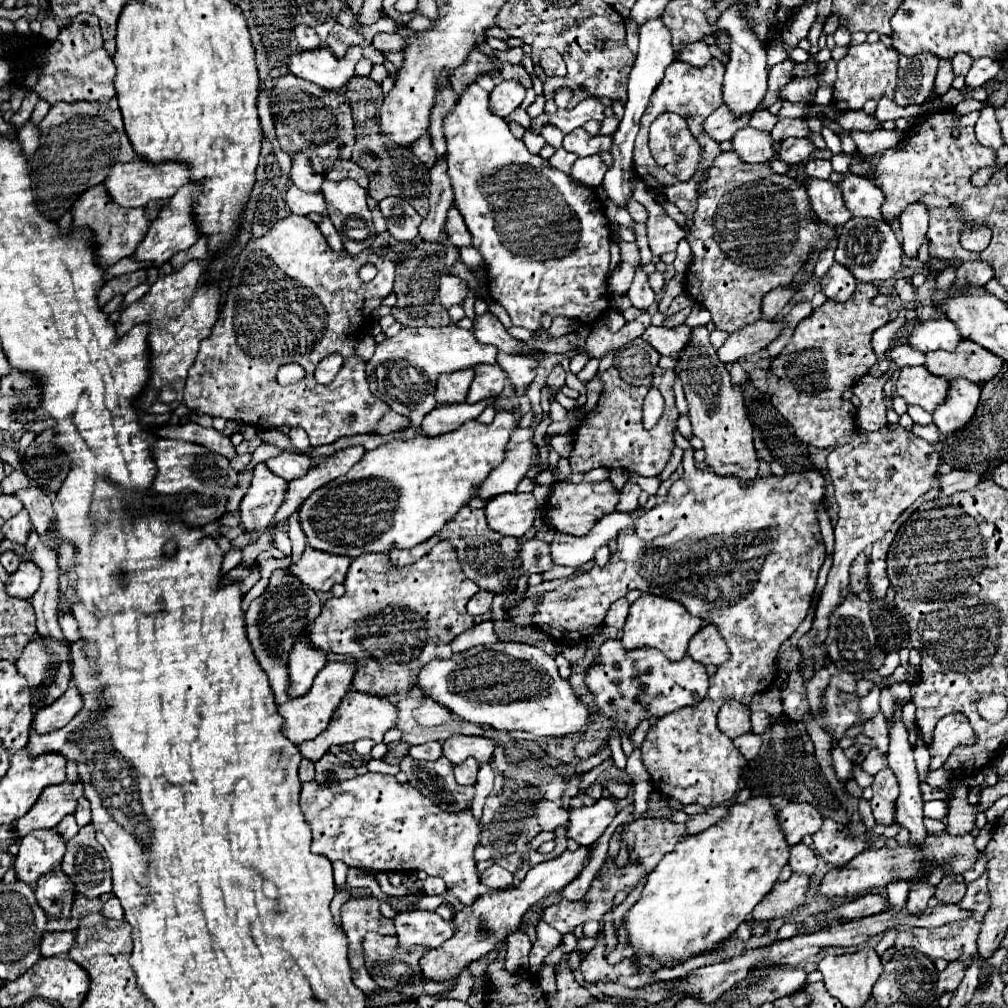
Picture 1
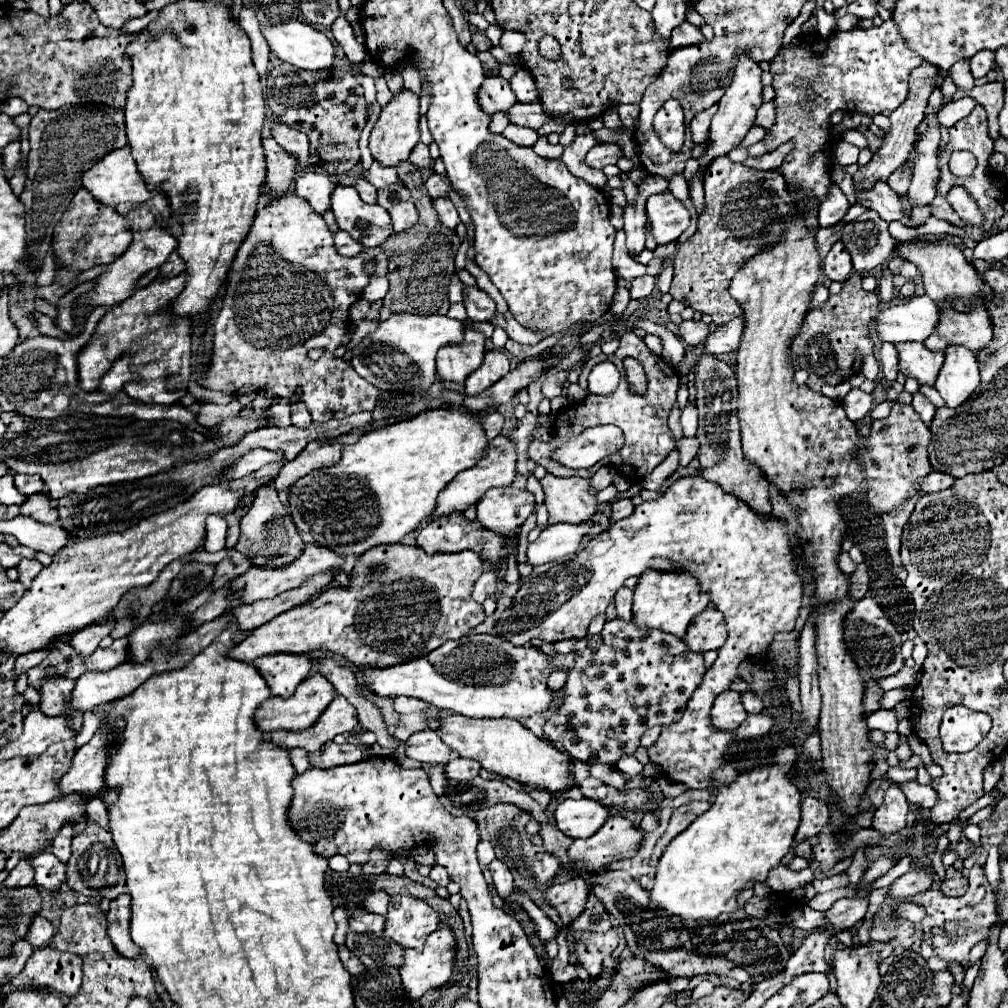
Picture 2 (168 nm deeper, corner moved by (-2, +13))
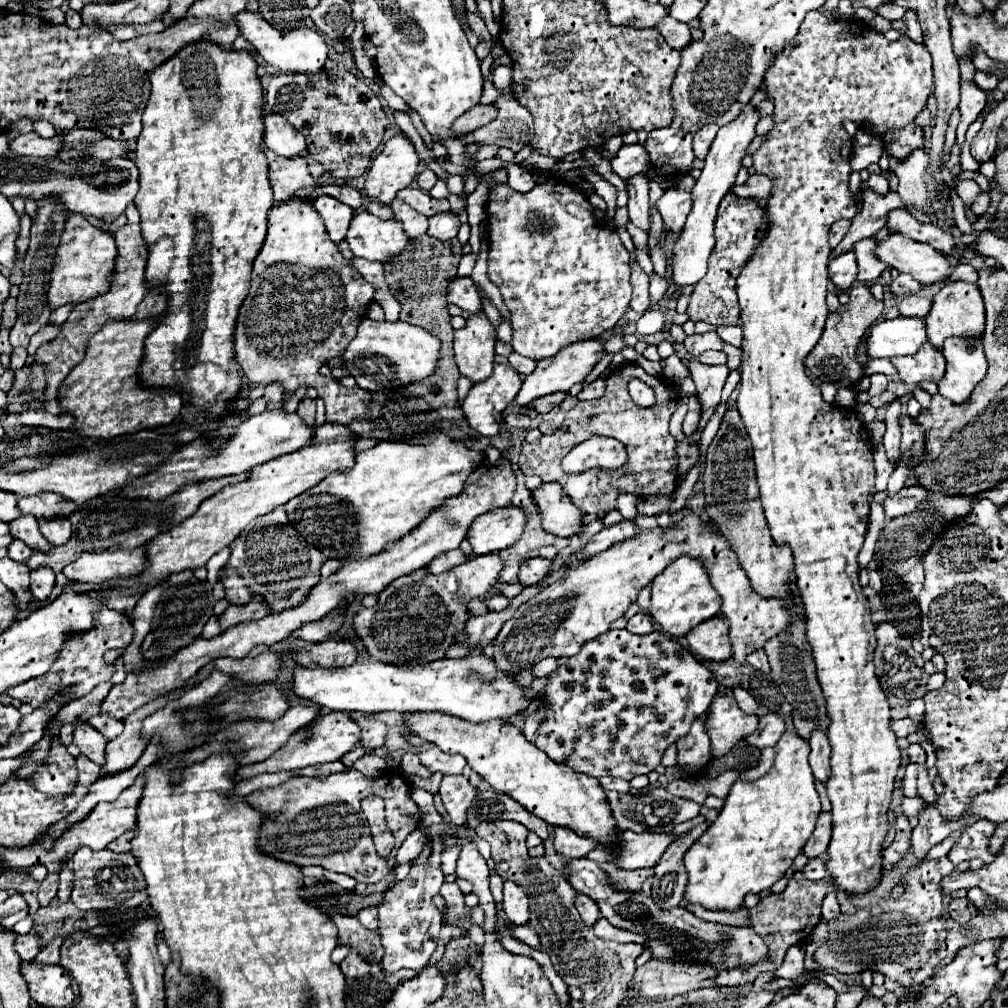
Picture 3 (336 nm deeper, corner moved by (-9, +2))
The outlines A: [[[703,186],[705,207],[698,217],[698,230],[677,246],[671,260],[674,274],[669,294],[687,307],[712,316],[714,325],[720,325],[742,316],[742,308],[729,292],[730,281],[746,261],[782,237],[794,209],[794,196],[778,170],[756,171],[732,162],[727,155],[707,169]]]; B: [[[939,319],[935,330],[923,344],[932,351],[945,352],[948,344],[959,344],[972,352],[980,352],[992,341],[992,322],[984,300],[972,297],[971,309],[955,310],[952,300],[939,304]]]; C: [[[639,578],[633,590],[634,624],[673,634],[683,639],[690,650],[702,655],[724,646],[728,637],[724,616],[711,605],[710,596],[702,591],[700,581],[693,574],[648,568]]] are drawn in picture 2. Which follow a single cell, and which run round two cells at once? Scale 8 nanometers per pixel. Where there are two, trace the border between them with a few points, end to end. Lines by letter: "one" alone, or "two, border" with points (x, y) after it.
A: one
B: one
C: two, border (710, 605), (700, 611), (689, 622), (682, 636), (683, 638)

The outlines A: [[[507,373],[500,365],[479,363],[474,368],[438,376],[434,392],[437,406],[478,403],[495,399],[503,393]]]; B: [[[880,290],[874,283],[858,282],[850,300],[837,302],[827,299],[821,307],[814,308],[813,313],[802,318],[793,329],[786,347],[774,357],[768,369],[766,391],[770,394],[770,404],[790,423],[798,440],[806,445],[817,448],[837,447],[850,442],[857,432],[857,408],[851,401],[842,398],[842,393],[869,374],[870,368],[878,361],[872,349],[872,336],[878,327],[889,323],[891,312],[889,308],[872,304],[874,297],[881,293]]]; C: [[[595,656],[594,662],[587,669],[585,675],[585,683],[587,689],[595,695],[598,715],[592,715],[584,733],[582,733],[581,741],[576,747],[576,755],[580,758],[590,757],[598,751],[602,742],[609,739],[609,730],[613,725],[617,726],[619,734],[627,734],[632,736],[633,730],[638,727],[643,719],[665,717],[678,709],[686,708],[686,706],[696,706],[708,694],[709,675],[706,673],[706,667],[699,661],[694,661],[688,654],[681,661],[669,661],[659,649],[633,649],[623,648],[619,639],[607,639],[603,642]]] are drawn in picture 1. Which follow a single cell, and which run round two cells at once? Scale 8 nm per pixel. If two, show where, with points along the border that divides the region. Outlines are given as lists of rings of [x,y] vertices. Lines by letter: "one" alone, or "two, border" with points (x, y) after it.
A: two, border (473, 368), (474, 374), (468, 387), (466, 401)
B: one
C: one

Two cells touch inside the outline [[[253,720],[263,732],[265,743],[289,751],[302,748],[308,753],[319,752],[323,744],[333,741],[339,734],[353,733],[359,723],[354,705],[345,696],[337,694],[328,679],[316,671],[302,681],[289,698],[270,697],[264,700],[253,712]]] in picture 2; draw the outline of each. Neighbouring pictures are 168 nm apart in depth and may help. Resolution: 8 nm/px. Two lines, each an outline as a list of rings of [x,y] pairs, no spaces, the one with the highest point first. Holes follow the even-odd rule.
[[[314,671],[296,687],[296,691],[289,698],[270,697],[264,700],[253,712],[253,720],[263,733],[273,730],[302,731],[312,726],[336,695],[337,690],[328,679]]]
[[[337,694],[310,728],[302,731],[273,730],[263,733],[263,740],[289,751],[302,748],[308,753],[315,753],[323,744],[333,741],[335,736],[353,733],[358,723],[354,705],[345,696]]]

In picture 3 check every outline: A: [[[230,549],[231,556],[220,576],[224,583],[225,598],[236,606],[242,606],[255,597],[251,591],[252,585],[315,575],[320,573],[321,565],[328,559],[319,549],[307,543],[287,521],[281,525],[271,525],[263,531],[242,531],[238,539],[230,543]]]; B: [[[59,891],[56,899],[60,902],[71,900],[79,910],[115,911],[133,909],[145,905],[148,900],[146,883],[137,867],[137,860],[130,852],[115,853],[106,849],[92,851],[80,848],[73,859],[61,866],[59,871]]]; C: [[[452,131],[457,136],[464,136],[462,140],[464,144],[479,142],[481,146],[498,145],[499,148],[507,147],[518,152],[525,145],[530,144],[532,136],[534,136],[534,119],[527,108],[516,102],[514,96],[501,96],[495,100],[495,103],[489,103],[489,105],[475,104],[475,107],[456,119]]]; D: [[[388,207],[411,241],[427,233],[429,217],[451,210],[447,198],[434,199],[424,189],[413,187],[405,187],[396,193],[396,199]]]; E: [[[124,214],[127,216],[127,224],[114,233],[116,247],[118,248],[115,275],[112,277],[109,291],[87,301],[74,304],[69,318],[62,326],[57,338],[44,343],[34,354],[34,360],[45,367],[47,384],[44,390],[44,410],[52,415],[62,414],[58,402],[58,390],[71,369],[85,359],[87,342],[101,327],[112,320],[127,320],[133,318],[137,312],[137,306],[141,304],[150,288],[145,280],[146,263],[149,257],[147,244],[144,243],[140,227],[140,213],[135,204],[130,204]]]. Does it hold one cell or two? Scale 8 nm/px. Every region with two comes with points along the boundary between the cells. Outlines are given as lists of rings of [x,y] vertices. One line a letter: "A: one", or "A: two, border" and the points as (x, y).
A: one
B: two, border (68, 863), (73, 873), (70, 899)
C: two, border (495, 102), (495, 116), (489, 122), (468, 132), (464, 136)
D: two, border (396, 198), (402, 199), (427, 218)
E: one

